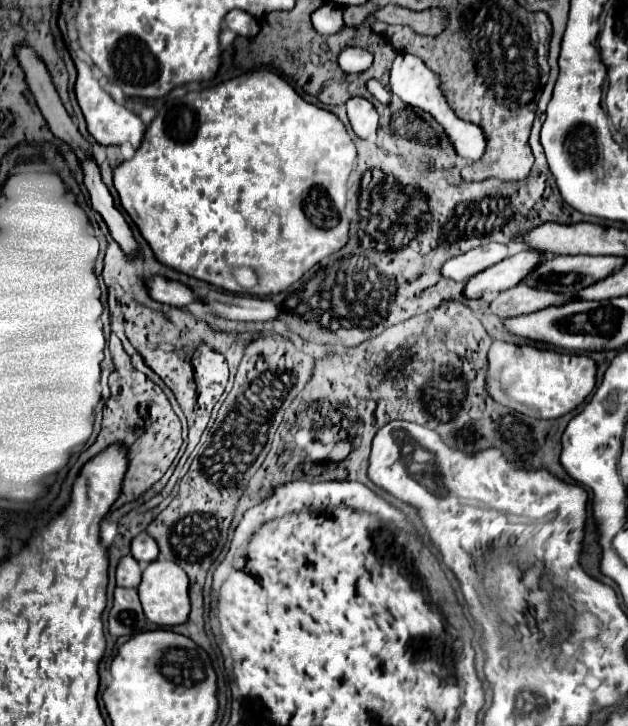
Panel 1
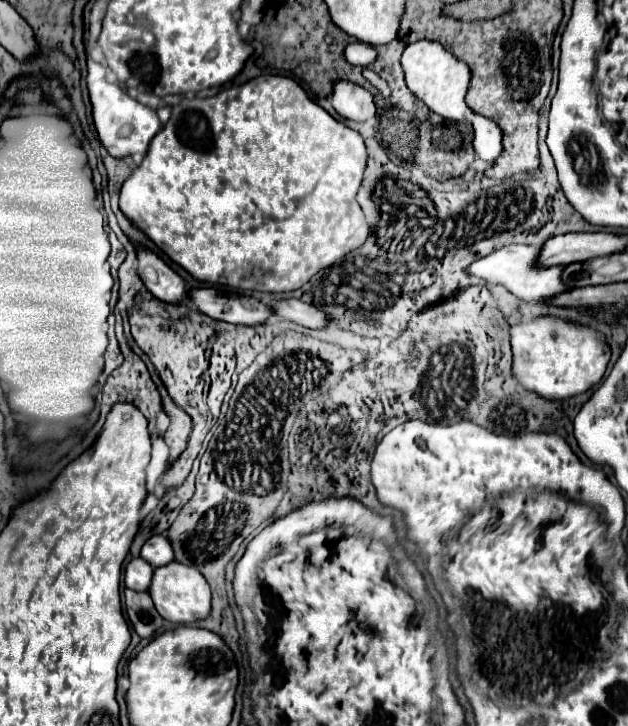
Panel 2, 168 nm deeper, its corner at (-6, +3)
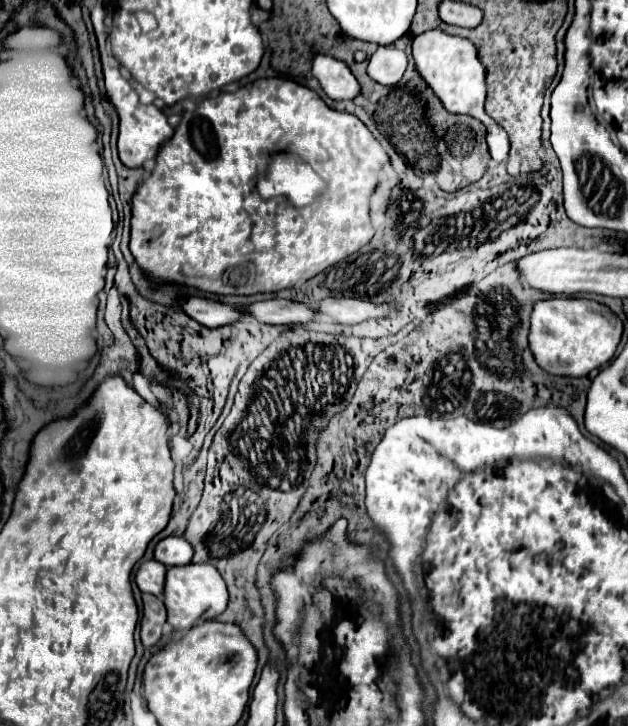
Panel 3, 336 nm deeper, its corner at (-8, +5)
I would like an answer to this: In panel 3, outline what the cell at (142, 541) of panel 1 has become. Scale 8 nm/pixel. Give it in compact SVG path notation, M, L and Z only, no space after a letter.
M167 536L167 538L159 540L153 550L153 558L157 562L165 564L167 568L179 566L179 564L189 564L191 556L193 556L193 548L181 536Z

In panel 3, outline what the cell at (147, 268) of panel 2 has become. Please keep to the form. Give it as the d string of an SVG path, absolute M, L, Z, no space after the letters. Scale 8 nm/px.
M187 296L179 300L179 308L191 316L193 320L197 320L199 324L207 326L207 328L215 328L215 326L225 326L229 322L235 322L239 318L243 318L243 310L235 308L235 306L225 306L221 302L213 302L207 298L199 298L199 296Z

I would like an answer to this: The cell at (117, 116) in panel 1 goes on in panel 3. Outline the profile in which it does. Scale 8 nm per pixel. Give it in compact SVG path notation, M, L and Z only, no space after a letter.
M105 66L103 68L103 76L105 76L105 94L107 100L115 106L117 116L119 116L119 140L117 140L117 148L119 148L119 158L125 166L129 168L139 168L145 160L153 160L159 146L173 136L173 128L169 126L165 114L155 106L155 104L141 104L137 92L131 88L131 84L121 76L121 72L117 68Z

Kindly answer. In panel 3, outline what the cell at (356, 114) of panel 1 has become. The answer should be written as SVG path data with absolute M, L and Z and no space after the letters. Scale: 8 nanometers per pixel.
M315 56L311 74L321 82L321 88L331 100L355 100L361 94L361 86L351 70L329 56Z

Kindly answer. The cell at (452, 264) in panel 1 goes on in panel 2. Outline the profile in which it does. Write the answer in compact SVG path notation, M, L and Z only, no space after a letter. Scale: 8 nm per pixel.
M511 244L511 246L503 246L495 252L491 252L489 256L475 260L469 266L469 274L475 274L487 282L493 284L501 284L505 286L511 294L515 294L517 298L525 300L525 302L541 302L541 300L549 300L555 298L561 292L567 292L569 286L563 284L563 270L565 266L553 266L553 268L541 268L537 266L537 258L539 258L541 248L533 248L533 246L521 246L521 244Z

